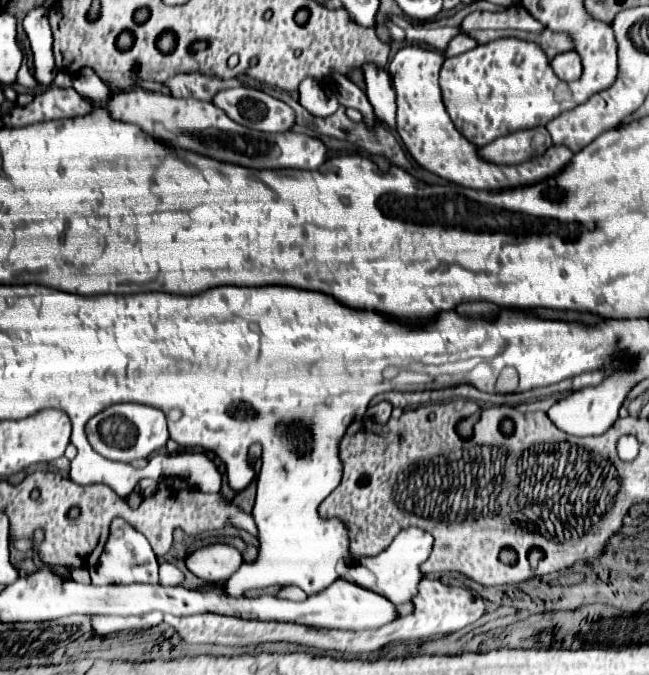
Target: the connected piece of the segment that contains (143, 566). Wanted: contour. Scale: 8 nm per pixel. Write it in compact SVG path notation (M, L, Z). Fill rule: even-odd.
M116 517L110 527L104 553L100 555L98 567L92 567L92 585L128 585L128 583L158 583L158 559L148 539L128 525L122 517Z

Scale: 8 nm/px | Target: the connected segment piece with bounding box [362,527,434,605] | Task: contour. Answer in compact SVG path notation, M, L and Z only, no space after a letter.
M406 527L394 537L392 545L388 549L384 549L382 553L378 553L374 557L366 557L366 561L362 561L362 563L376 575L376 579L378 579L376 587L380 587L378 593L382 593L386 599L390 599L396 605L410 601L418 593L418 583L424 577L420 571L420 565L428 559L430 551L432 551L432 543L434 543L434 539L428 531L418 529L418 527Z

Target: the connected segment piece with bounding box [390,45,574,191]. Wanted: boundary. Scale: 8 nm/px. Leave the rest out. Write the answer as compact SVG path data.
M408 45L400 49L390 63L392 65L390 75L394 79L396 103L398 103L396 131L402 137L408 153L414 157L414 161L420 167L424 167L426 171L446 181L458 183L462 187L500 191L500 189L538 183L550 175L556 175L574 157L574 153L568 147L552 145L546 149L544 155L538 155L534 159L528 159L524 163L510 165L510 167L502 167L502 165L486 163L478 159L478 147L458 133L458 129L454 127L454 123L450 121L444 109L444 103L440 97L440 85L438 85L438 73L442 63L444 63L444 57L440 53L422 49L420 45Z

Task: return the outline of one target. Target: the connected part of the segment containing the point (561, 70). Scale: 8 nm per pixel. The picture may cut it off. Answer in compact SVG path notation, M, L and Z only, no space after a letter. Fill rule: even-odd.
M576 51L556 55L552 59L552 67L554 67L556 75L568 83L580 79L580 75L582 75L582 63L580 63L580 55Z

